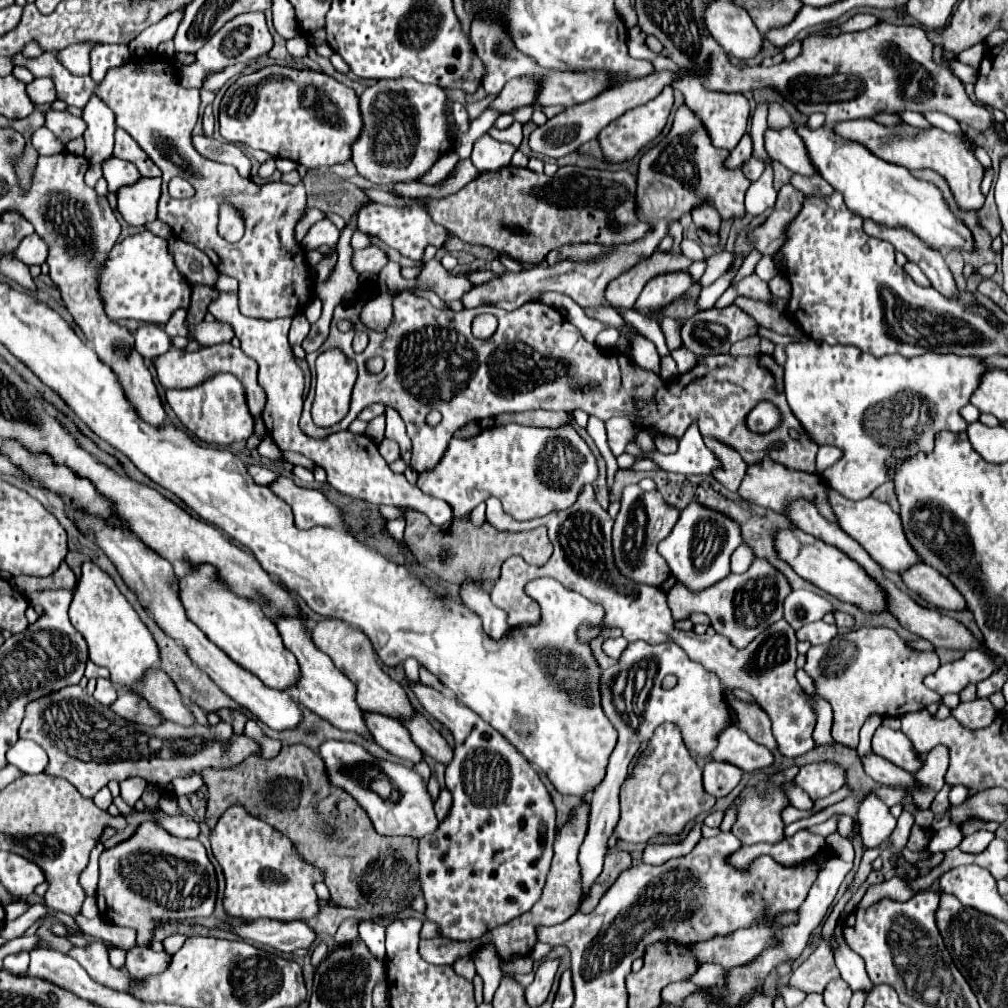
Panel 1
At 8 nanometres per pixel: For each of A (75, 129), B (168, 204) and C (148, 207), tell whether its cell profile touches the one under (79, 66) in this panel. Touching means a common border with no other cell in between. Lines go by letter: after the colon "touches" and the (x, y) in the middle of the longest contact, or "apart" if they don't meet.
A: apart
B: touches (67, 68)
C: apart

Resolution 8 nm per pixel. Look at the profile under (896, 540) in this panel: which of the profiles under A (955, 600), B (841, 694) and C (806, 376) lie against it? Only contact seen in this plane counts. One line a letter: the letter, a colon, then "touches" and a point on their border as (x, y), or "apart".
A: touches (912, 566)
B: apart
C: touches (846, 497)

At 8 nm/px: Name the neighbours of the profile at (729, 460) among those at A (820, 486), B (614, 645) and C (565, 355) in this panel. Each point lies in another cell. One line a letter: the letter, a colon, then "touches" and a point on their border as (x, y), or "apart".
A: touches (742, 479)
B: apart
C: touches (730, 448)

